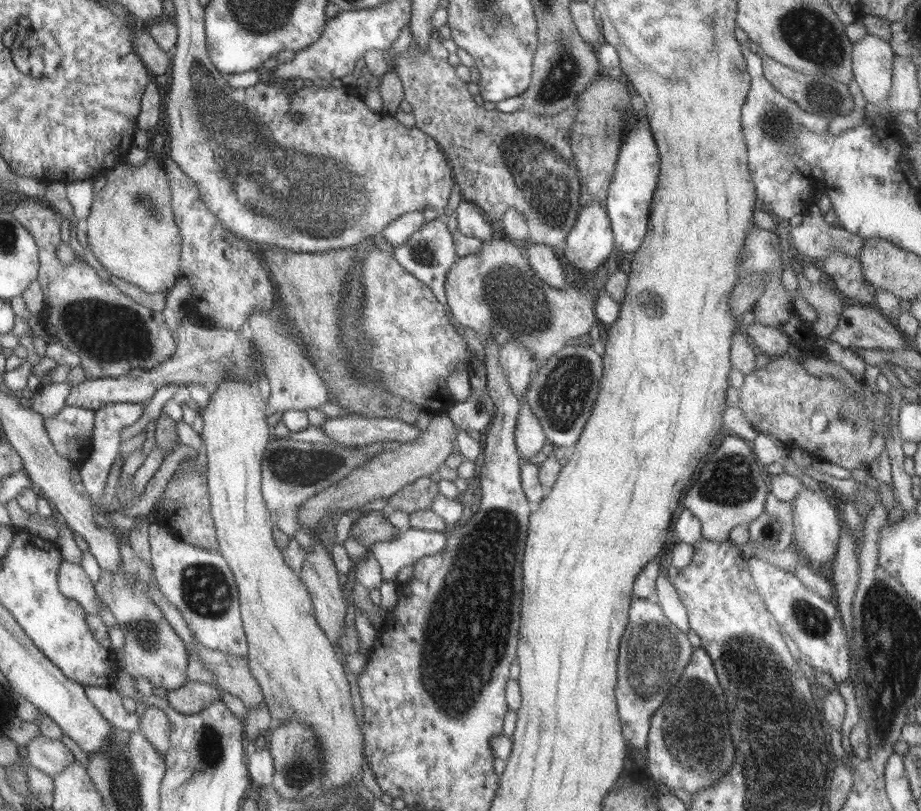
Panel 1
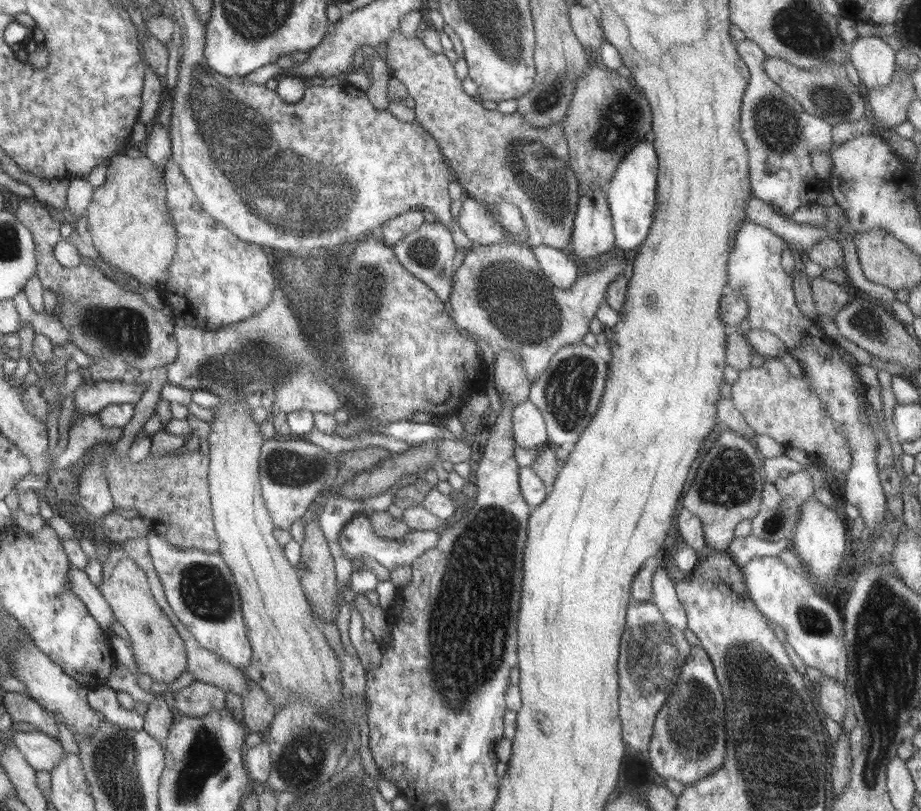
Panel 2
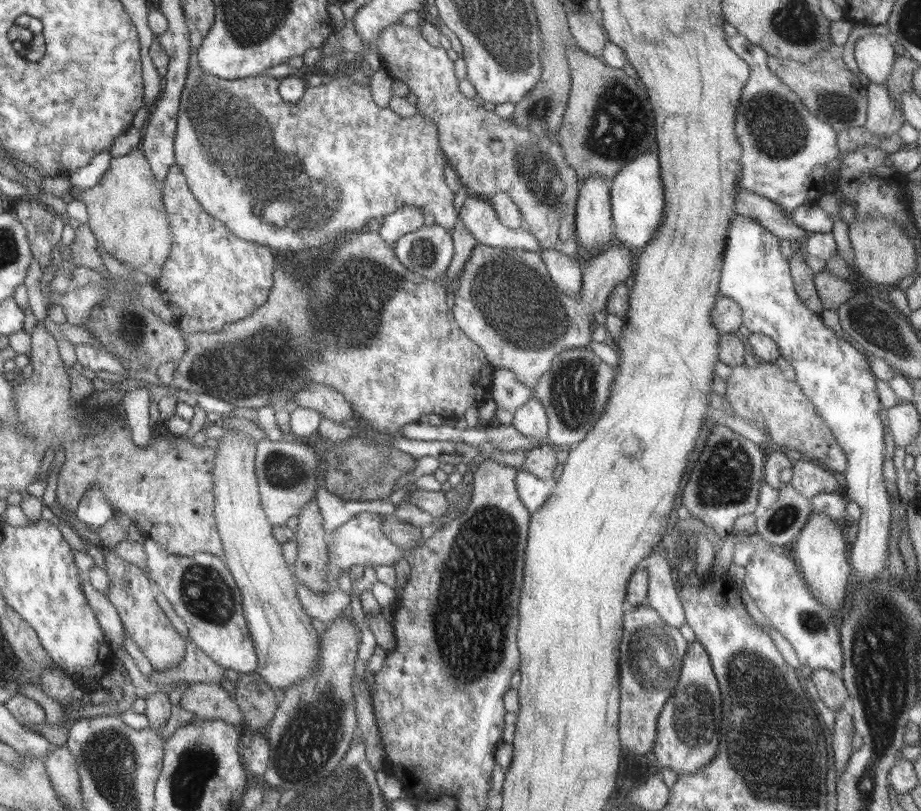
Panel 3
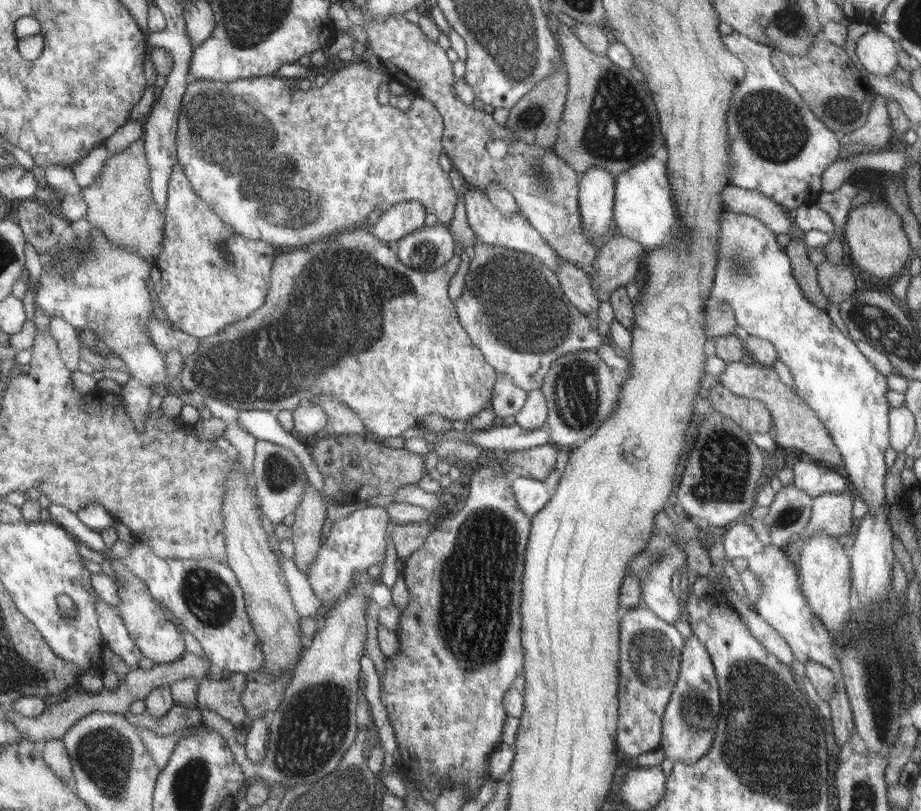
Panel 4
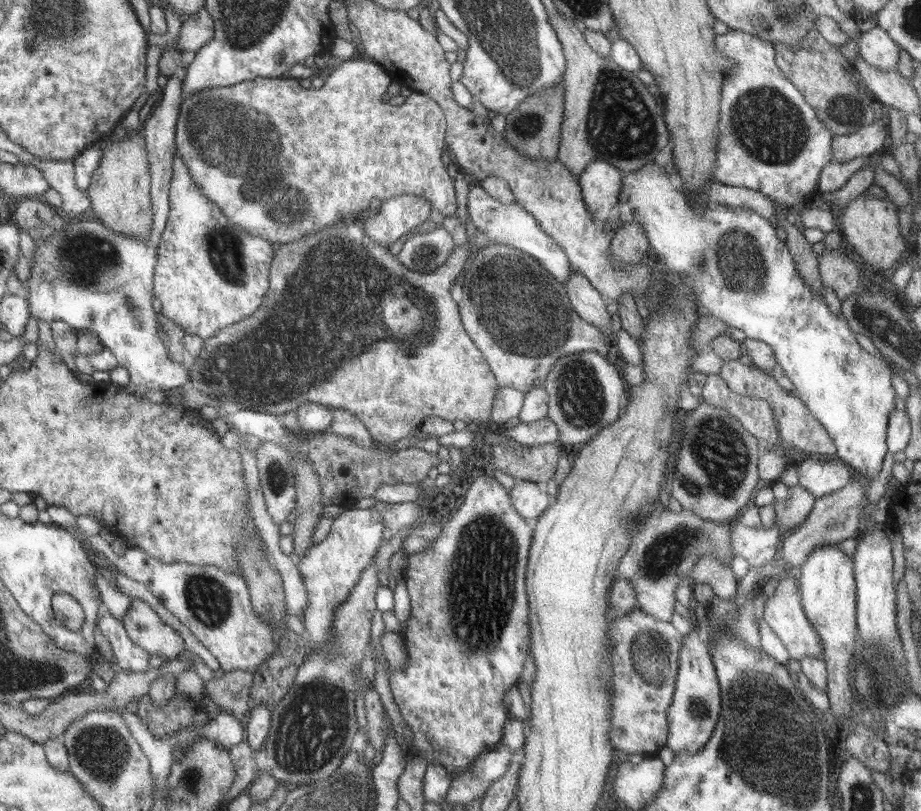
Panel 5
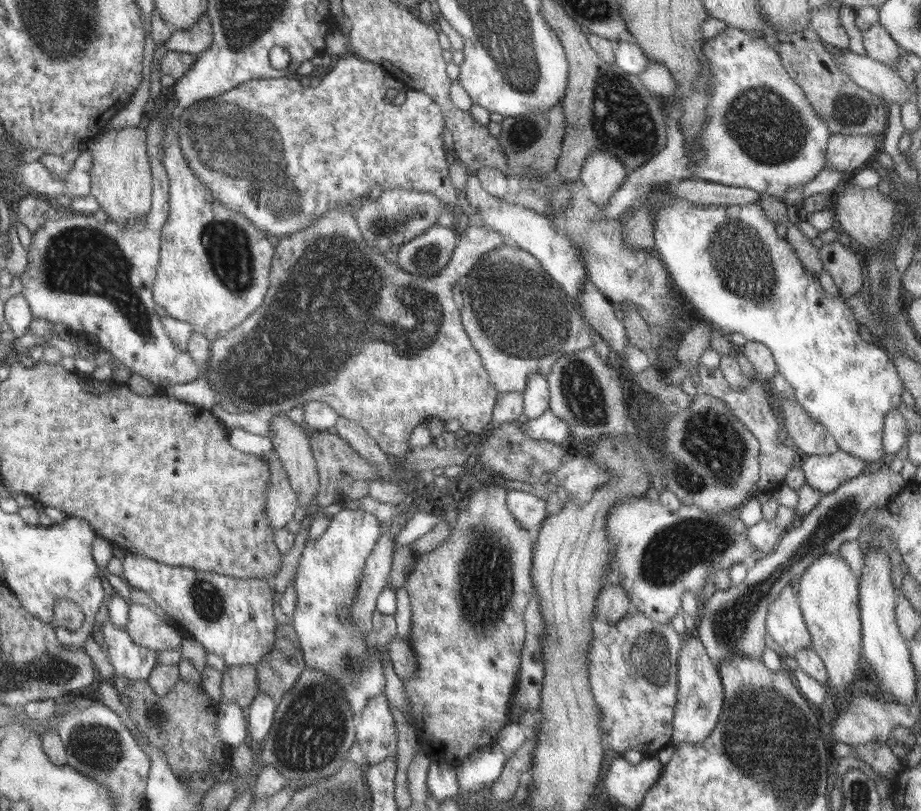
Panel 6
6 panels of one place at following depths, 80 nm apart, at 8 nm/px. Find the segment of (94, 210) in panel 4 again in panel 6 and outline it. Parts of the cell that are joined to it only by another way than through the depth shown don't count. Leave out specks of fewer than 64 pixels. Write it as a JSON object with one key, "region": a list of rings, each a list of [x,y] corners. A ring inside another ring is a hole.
{"region":[[[141,126],[117,130],[106,129],[94,141],[88,143],[87,148],[89,152],[92,152],[92,184],[89,195],[94,197],[100,205],[100,209],[106,212],[108,221],[116,223],[120,227],[146,217],[152,208],[153,171],[148,154],[148,140],[148,135]]]}

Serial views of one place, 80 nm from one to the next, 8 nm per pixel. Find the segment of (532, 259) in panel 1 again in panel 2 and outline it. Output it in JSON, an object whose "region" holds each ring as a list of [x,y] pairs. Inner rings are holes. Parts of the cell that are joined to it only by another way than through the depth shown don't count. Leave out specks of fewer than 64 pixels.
{"region":[[[532,245],[538,264],[554,286],[569,289],[578,278],[578,263],[563,251],[546,246]]]}

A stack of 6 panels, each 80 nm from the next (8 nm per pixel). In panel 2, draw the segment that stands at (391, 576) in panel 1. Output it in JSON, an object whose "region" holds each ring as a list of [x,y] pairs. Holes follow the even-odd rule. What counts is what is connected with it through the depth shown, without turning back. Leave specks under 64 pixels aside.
{"region":[[[367,513],[358,514],[354,516],[352,520],[348,521],[339,534],[338,542],[342,547],[346,558],[348,558],[350,562],[358,565],[362,562],[362,554],[366,554],[368,557],[376,559],[378,563],[390,570],[391,573],[399,566],[411,566],[421,554],[434,548],[438,544],[439,538],[439,531],[419,531],[414,529],[399,541],[378,538],[374,532],[373,524],[369,521]]]}

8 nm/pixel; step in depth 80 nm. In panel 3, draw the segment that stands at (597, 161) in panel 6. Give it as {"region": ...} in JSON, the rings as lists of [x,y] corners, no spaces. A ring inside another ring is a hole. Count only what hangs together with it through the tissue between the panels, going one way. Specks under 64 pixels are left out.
{"region":[[[584,180],[581,196],[577,204],[577,234],[582,250],[594,250],[594,246],[604,246],[612,240],[612,220],[610,218],[611,190],[604,180]]]}

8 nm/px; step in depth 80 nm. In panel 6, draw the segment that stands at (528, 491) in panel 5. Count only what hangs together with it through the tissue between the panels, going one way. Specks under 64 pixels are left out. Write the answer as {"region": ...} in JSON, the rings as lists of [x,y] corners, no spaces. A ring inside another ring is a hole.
{"region":[[[513,490],[509,492],[509,510],[525,529],[540,528],[546,514],[547,500],[533,493]]]}

